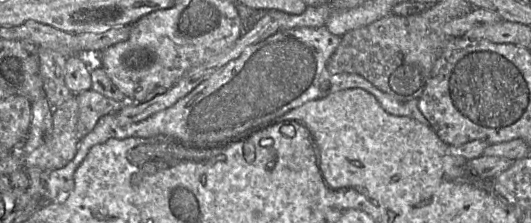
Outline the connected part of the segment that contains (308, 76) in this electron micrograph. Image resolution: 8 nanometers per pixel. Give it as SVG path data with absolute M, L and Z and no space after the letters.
M325 26L280 30L245 48L237 59L205 78L173 106L141 122L119 125L116 113L102 116L94 129L79 140L73 159L64 167L46 173L44 198L56 203L65 201L74 188L74 173L89 150L111 138L163 136L195 148L223 147L281 121L285 114L306 102L344 89L363 89L372 94L389 114L413 118L430 126L418 107L417 99L398 100L357 74L330 73L327 62L337 49L340 39Z

